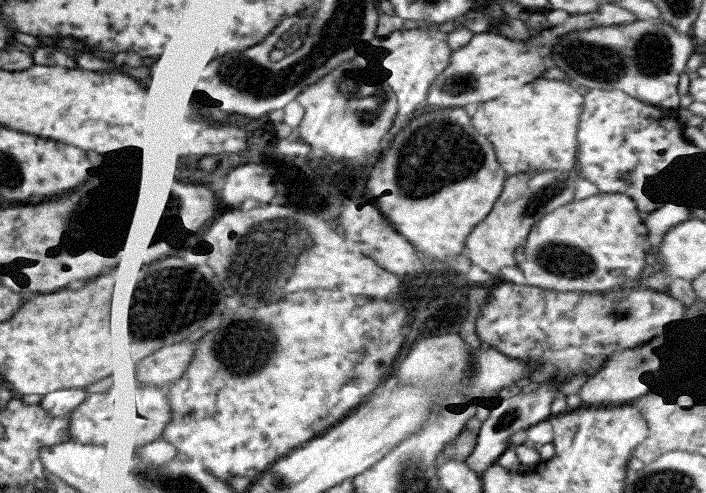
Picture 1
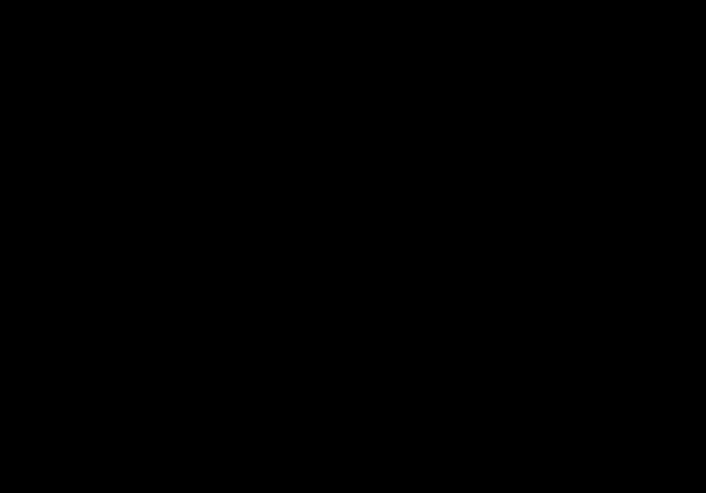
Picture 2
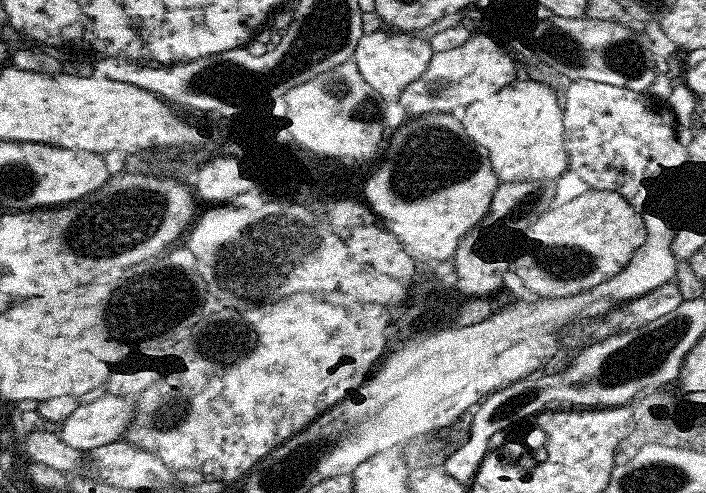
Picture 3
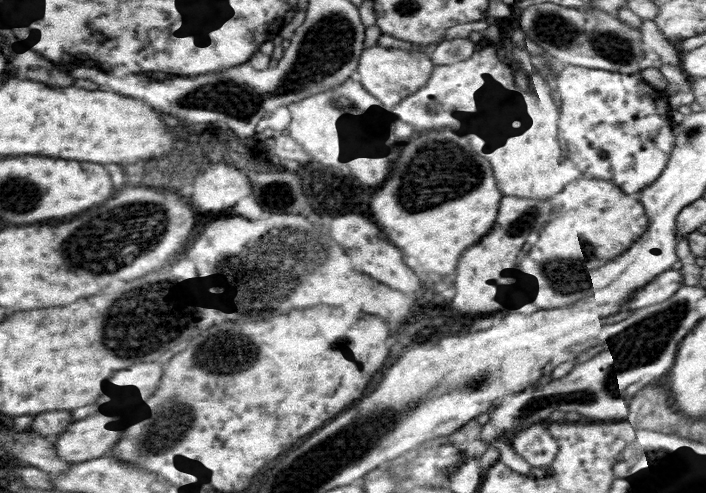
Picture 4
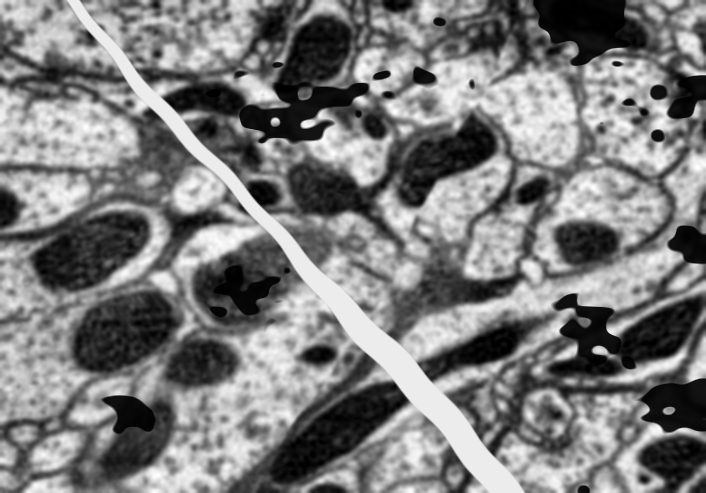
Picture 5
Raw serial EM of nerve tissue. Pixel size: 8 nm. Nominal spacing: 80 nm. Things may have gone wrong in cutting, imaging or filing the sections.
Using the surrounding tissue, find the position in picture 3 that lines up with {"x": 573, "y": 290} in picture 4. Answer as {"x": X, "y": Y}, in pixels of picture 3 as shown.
{"x": 569, "y": 278}

